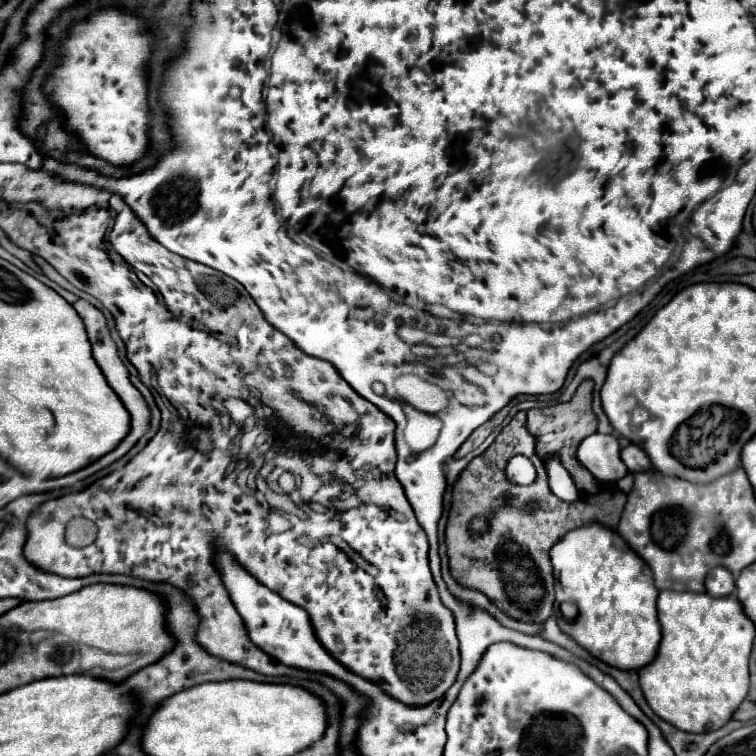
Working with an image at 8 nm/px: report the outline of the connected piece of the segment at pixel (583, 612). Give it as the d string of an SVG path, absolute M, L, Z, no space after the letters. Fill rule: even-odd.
M587 525L581 529L573 529L567 533L553 549L551 549L551 563L557 577L557 599L555 607L559 609L561 603L575 603L577 605L577 619L569 621L563 615L555 615L557 623L563 633L567 633L579 647L589 651L599 661L623 669L623 671L637 671L653 661L659 642L661 641L661 625L657 617L657 587L653 585L653 575L645 561L641 561L627 545L617 537L615 531L605 529L603 525Z

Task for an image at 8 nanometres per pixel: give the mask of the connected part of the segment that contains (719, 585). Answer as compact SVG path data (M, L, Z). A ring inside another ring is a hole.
M713 569L709 571L707 579L705 579L705 589L707 595L711 597L727 597L735 593L735 577L727 571L727 569Z

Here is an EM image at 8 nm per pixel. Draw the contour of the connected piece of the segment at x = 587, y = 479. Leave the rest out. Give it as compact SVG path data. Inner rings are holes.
M585 379L577 387L577 391L569 403L559 403L559 405L527 411L527 431L537 441L535 453L541 457L541 461L549 461L551 457L557 457L559 463L567 469L567 473L575 481L577 489L583 493L599 493L599 489L601 489L601 483L585 467L581 467L579 461L573 457L573 449L577 449L581 439L585 439L587 435L593 435L597 431L597 419L591 411L591 391L593 391L593 381Z

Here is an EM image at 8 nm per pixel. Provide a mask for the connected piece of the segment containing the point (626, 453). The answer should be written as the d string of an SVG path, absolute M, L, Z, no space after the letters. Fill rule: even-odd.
M627 445L621 451L621 459L623 459L623 463L627 465L627 469L631 473L643 473L643 471L651 469L651 461L649 461L647 453L639 445Z

